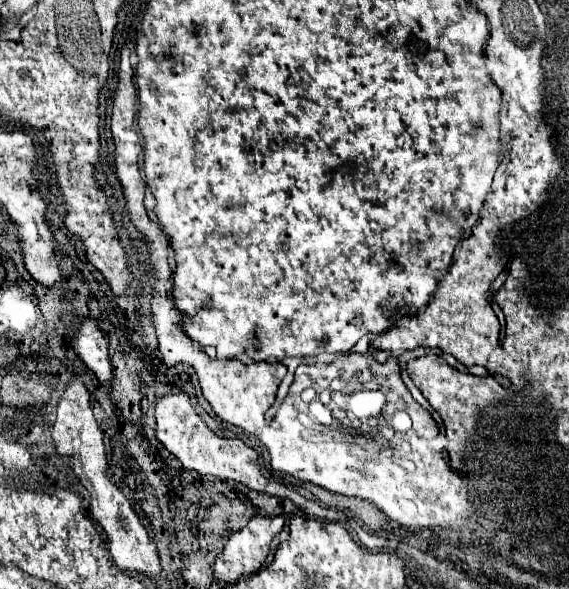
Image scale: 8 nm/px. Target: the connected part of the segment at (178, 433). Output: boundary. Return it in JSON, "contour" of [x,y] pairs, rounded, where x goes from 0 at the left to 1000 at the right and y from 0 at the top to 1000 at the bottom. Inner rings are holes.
{"contour":[[[308,666],[272,683],[272,713],[276,713],[276,747],[318,781],[322,795],[341,798],[353,806],[378,808],[388,815],[413,815],[431,822],[438,832],[469,835],[469,812],[459,805],[455,774],[445,761],[431,757],[420,744],[399,747],[378,740],[357,713],[343,703],[332,672],[325,666]]]}

